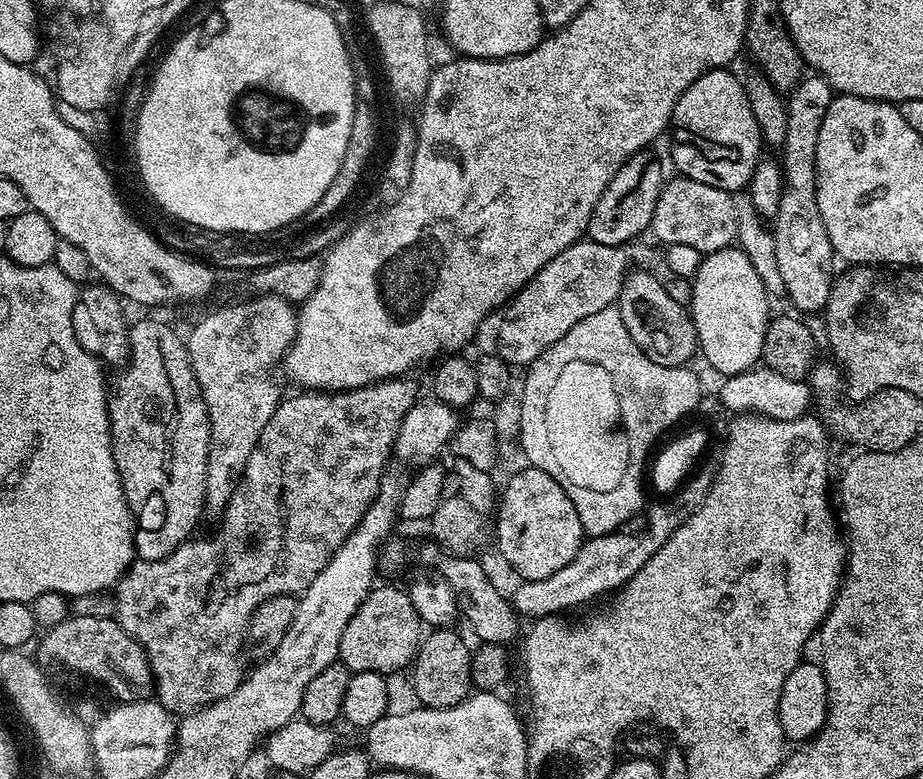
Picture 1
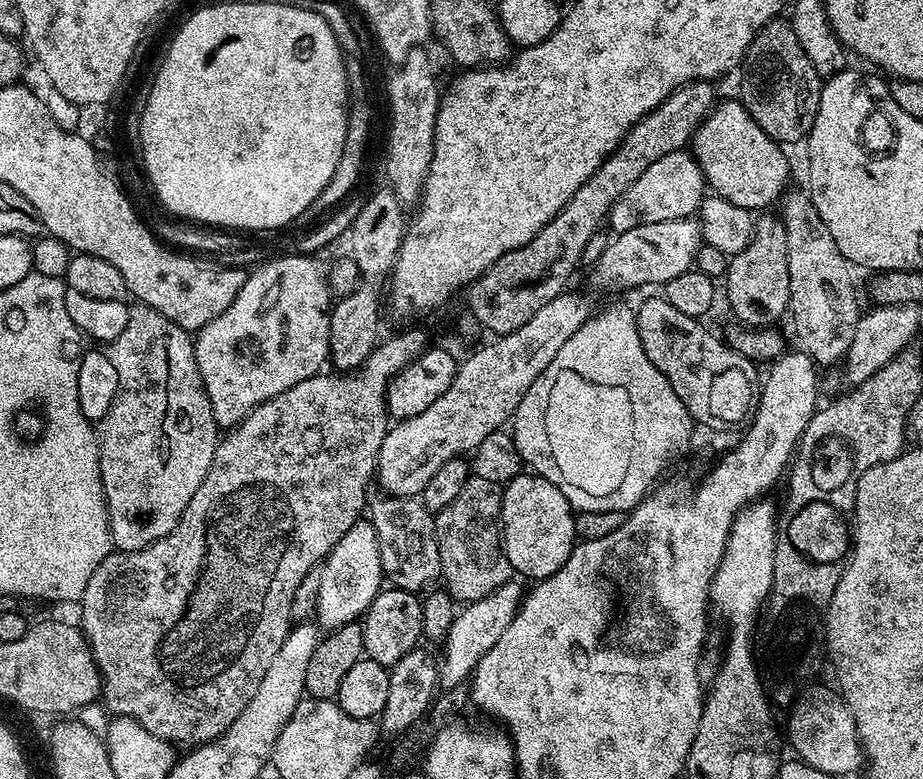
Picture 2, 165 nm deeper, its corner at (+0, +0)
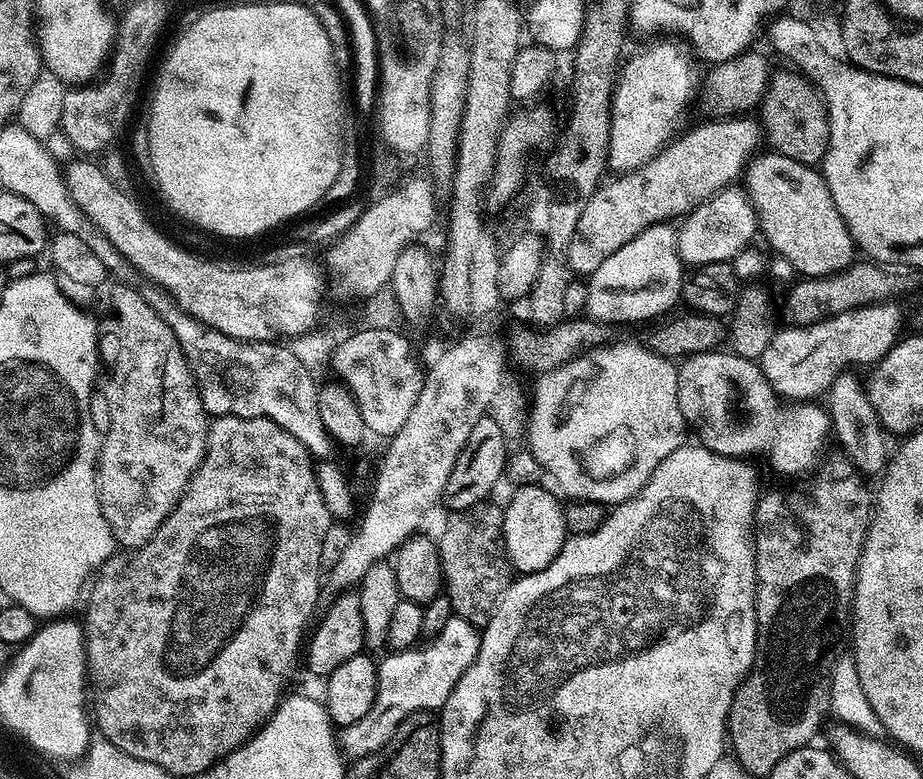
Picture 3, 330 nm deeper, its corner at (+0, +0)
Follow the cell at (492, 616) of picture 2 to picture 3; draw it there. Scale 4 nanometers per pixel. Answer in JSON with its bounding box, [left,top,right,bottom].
[338,614,481,761]

